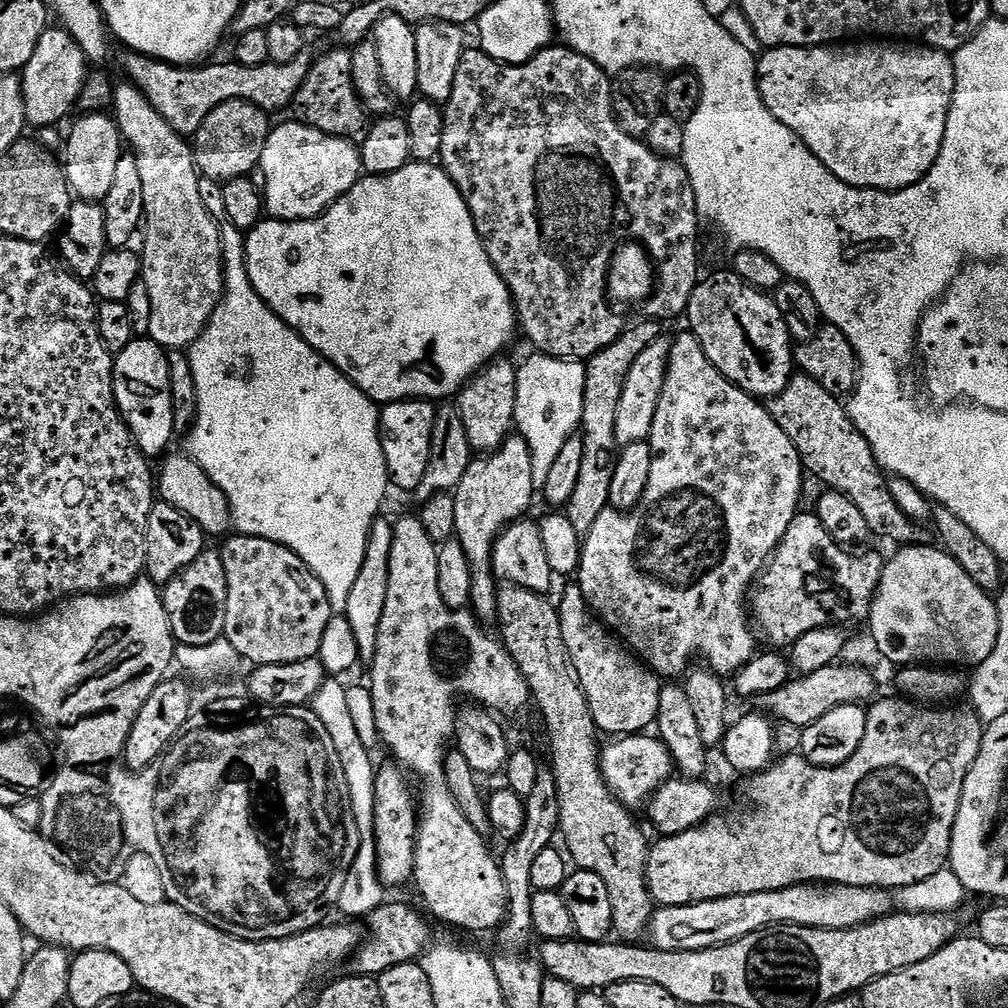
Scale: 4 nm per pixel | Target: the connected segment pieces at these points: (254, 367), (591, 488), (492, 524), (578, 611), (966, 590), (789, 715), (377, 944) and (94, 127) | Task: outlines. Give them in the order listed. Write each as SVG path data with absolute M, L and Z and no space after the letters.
M227 222L221 223L219 227L224 242L224 296L204 331L187 349L188 361L194 370L194 386L198 386L198 410L196 423L186 436L186 452L198 462L198 466L202 466L202 470L206 470L206 474L210 474L213 482L226 494L230 502L233 529L241 536L257 536L270 542L278 542L298 554L298 558L302 558L302 562L306 562L306 566L322 582L330 598L333 613L342 614L346 610L350 590L354 590L358 570L362 570L362 562L366 558L372 523L381 515L380 507L384 504L384 495L390 492L388 467L380 441L380 408L375 400L370 399L361 388L355 388L330 361L319 356L301 336L297 336L289 324L282 322L282 318L274 314L274 310L270 310L270 306L256 293L250 282L244 249L245 233L239 232L233 224Z
M645 318L641 324L636 324L633 328L625 327L620 336L614 342L610 342L610 346L606 346L606 350L598 350L598 354L591 356L584 364L586 386L579 426L584 438L582 470L578 473L574 495L566 509L574 530L582 534L587 534L590 526L594 526L598 519L598 514L602 514L602 510L610 506L610 481L614 479L614 466L618 455L614 421L618 414L618 402L622 402L622 386L626 386L626 378L634 367L634 361L642 355L642 350L646 350L646 346L650 346L650 342L654 342L661 334L661 325L651 318Z
M513 434L502 442L497 452L477 455L462 482L458 482L454 495L455 539L459 540L462 550L466 550L472 571L470 608L477 621L492 622L496 619L498 591L498 580L492 570L496 540L509 524L515 524L529 515L528 507L532 499L538 496L538 489L534 486L534 462L530 458L530 446L526 446L520 435Z
M579 583L572 585L558 599L560 621L562 622L562 638L566 638L566 650L570 650L570 658L574 662L574 670L578 670L578 678L582 682L582 690L586 694L586 702L590 702L590 714L594 718L597 729L601 733L609 732L612 738L623 738L643 733L656 723L658 714L658 698L662 687L661 677L657 676L643 660L637 658L597 617L588 603Z
M904 546L899 549L900 552L893 560L889 559L884 565L884 573L880 579L880 585L876 591L876 597L872 600L872 615L870 625L872 624L872 640L876 643L876 648L895 666L911 666L913 664L922 664L925 666L964 666L960 664L969 664L975 666L986 662L990 658L990 650L994 650L994 642L998 642L998 614L996 613L996 601L987 591L981 589L970 578L958 564L954 557L947 554L936 546Z
M835 662L810 675L789 679L788 683L783 684L778 690L755 697L755 707L768 718L775 721L785 720L786 723L793 724L797 730L803 730L818 722L822 714L830 714L830 710L838 706L867 705L877 695L875 678L864 668L842 663Z
M385 902L368 914L366 923L369 936L367 932L366 939L354 953L355 971L361 976L379 977L390 966L419 961L434 940L431 926L424 921L425 913L420 912L415 912L408 904Z
M104 112L87 113L73 126L69 136L67 133L64 142L64 169L69 188L79 199L89 202L102 202L110 192L118 158L124 154L120 129L115 119L106 115Z

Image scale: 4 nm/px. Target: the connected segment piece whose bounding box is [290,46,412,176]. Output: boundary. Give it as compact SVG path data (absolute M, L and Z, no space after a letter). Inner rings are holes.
M336 46L333 52L325 56L317 55L312 68L306 74L306 82L292 99L290 112L299 123L310 126L327 136L337 136L350 140L360 149L361 169L369 176L385 176L402 170L412 160L410 154L410 130L399 115L381 116L368 132L370 117L365 112L356 93L352 77L352 53L347 47ZM364 140L364 144L362 143Z

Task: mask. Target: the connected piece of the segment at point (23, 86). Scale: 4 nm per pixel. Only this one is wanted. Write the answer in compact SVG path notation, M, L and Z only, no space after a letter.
M49 26L45 28L42 38L38 38L38 46L34 50L34 58L22 69L20 89L24 95L24 118L33 129L50 128L59 125L60 119L73 107L77 107L80 92L90 75L90 62L84 56L76 39L65 32L63 27Z

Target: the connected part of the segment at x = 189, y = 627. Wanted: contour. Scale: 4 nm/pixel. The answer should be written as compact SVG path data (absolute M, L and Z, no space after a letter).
M205 550L198 554L190 566L163 585L162 595L177 645L210 646L210 642L223 637L226 626L226 566L222 566L219 551Z

